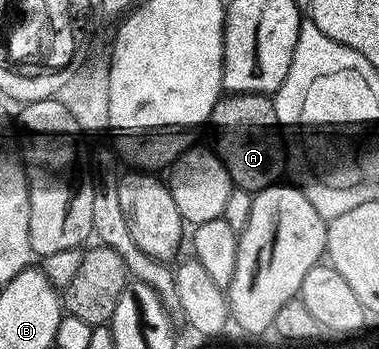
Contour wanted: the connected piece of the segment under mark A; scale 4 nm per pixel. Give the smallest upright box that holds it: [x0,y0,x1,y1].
[209,93,287,195]

